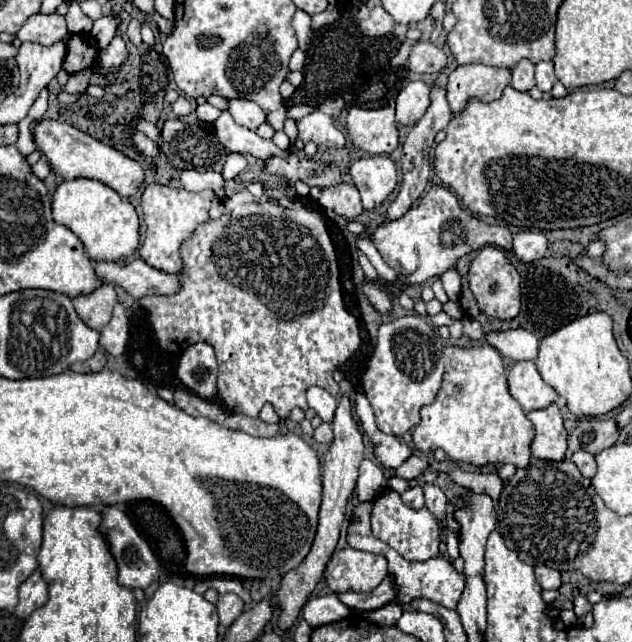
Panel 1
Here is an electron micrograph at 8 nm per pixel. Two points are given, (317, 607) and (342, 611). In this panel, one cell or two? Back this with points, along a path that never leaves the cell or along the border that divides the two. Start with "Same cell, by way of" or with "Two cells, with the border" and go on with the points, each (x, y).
Same cell, by way of (322, 602)

